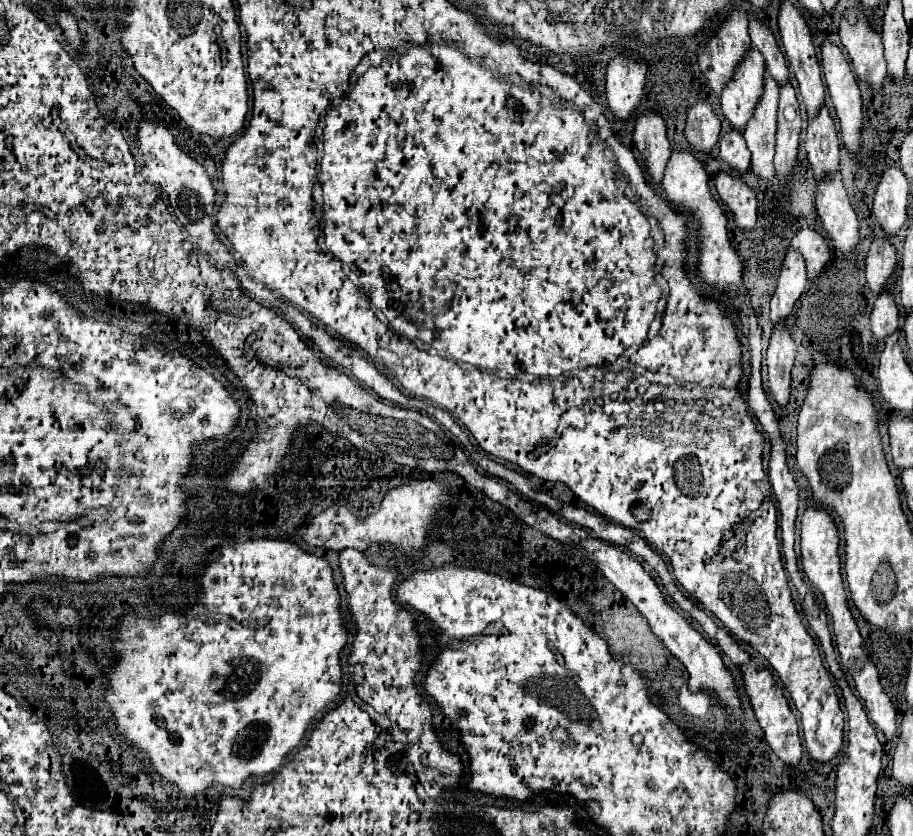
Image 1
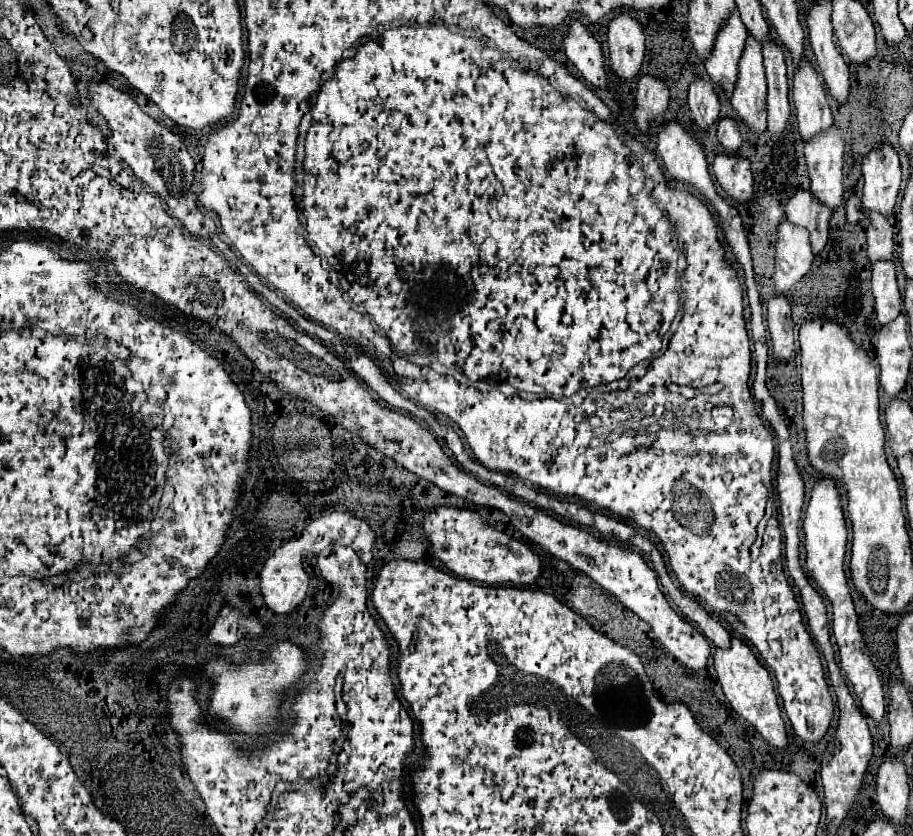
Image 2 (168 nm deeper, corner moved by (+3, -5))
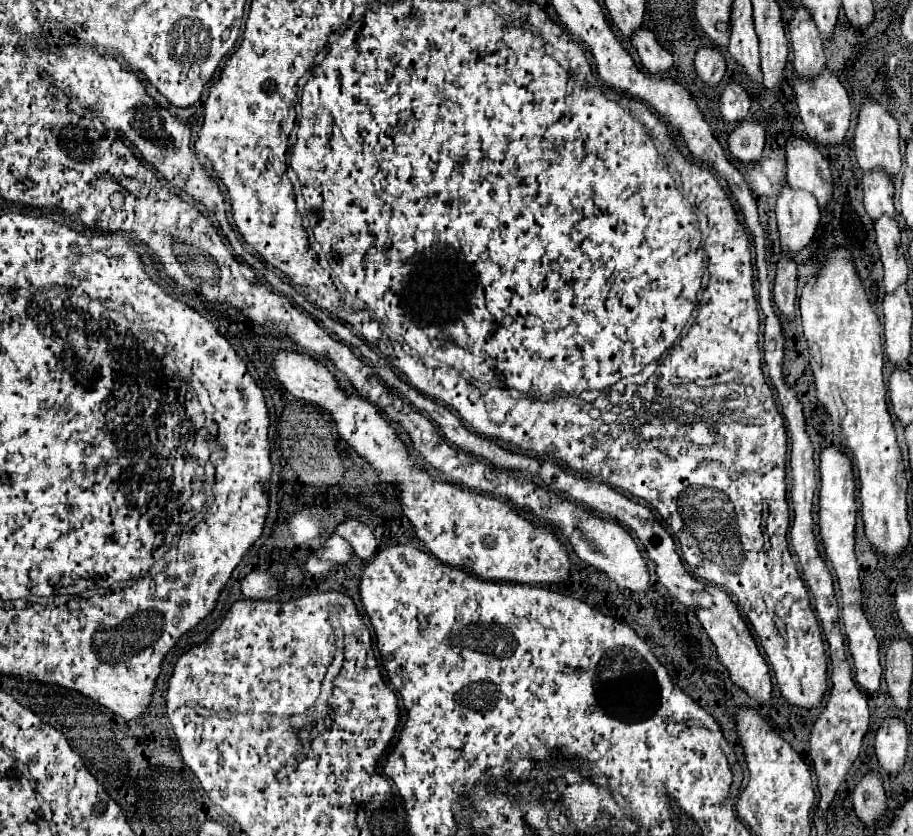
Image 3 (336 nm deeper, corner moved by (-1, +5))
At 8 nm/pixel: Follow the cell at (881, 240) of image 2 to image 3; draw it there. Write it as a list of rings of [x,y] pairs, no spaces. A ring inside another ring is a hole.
[[[866,171],[862,177],[862,189],[864,189],[864,207],[872,219],[878,219],[882,215],[896,217],[896,209],[892,201],[894,197],[892,179],[876,171]]]

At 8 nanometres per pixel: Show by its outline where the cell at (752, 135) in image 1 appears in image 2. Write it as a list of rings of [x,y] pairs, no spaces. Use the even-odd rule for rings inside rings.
[[[750,33],[748,45],[740,57],[732,107],[756,133],[766,129],[766,75],[762,65],[762,45]]]

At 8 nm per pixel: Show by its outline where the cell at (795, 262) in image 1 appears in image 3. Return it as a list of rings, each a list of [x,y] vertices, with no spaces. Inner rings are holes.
[[[784,187],[776,203],[780,245],[784,253],[798,253],[814,241],[820,209],[808,191],[792,191]]]

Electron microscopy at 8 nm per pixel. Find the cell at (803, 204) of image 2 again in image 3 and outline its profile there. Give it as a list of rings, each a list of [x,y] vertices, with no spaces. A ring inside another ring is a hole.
[[[792,137],[786,147],[788,187],[804,189],[812,193],[820,209],[826,209],[832,201],[832,173],[828,161],[808,139]]]

